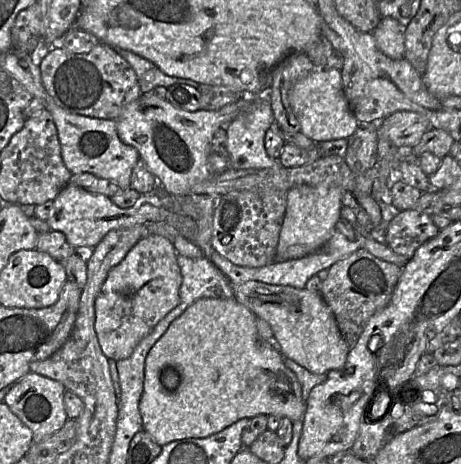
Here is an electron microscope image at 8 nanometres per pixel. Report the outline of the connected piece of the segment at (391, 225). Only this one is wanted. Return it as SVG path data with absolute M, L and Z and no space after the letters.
M415 209L403 210L395 212L388 223L384 243L409 260L422 244L434 238L439 231L432 215Z

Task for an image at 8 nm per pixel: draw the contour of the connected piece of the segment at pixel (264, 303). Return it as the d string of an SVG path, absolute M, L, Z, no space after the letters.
M254 280L232 286L234 298L257 318L268 322L275 344L284 358L295 361L314 374L326 374L330 370L344 368L350 348L320 292Z

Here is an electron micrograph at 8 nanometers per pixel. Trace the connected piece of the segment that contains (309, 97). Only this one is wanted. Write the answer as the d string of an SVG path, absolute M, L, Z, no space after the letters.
M313 69L291 88L289 102L301 126L300 131L315 143L349 139L360 126L345 97L340 70Z

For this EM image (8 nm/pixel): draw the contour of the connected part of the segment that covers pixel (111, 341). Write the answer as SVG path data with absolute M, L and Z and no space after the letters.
M148 233L108 273L94 303L95 332L109 360L128 358L138 344L180 302L178 253L167 237Z

